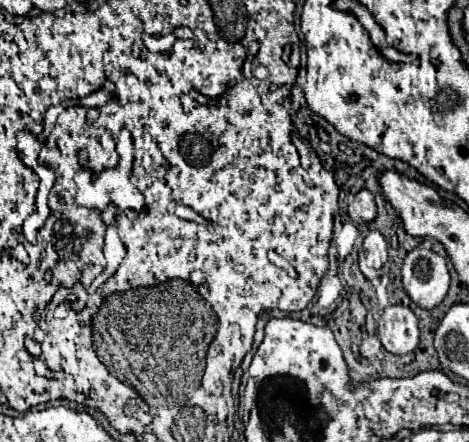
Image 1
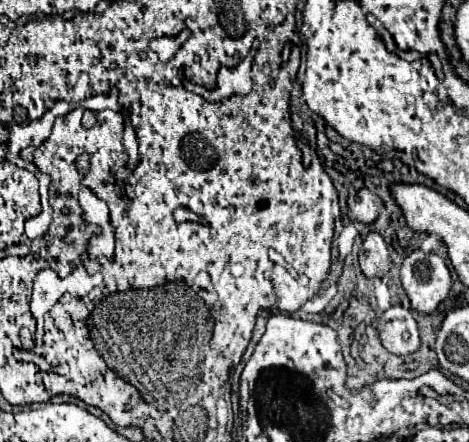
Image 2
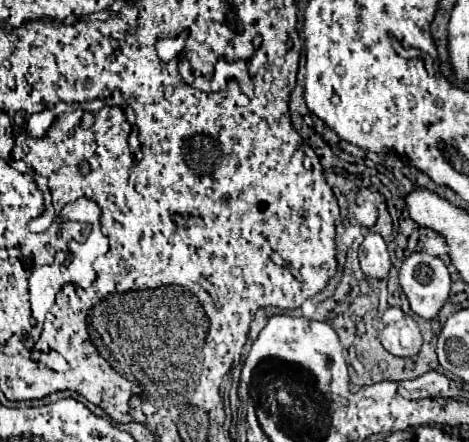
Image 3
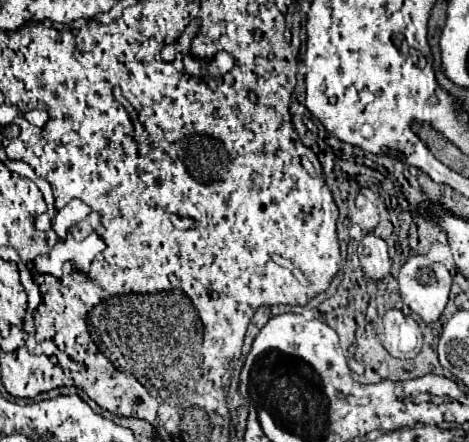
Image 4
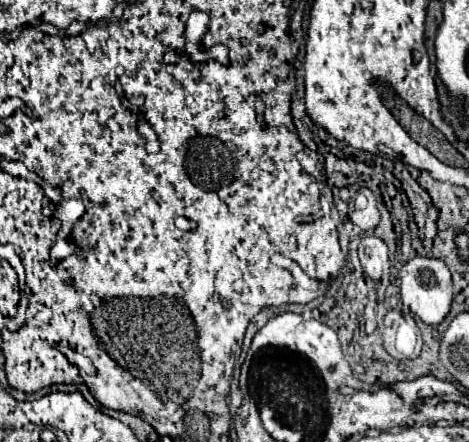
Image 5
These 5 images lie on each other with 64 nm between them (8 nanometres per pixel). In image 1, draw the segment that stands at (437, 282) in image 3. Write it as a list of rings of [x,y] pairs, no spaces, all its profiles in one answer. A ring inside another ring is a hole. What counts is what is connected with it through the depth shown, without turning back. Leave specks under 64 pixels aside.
[[[416,246],[402,262],[402,282],[414,304],[434,308],[448,292],[450,274],[446,260],[434,250]]]

